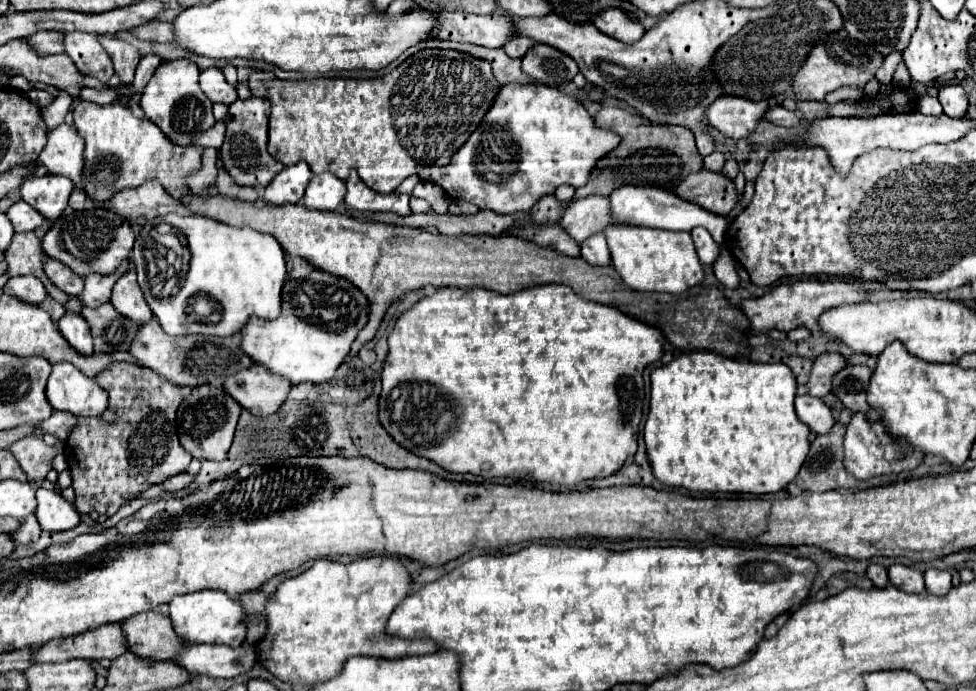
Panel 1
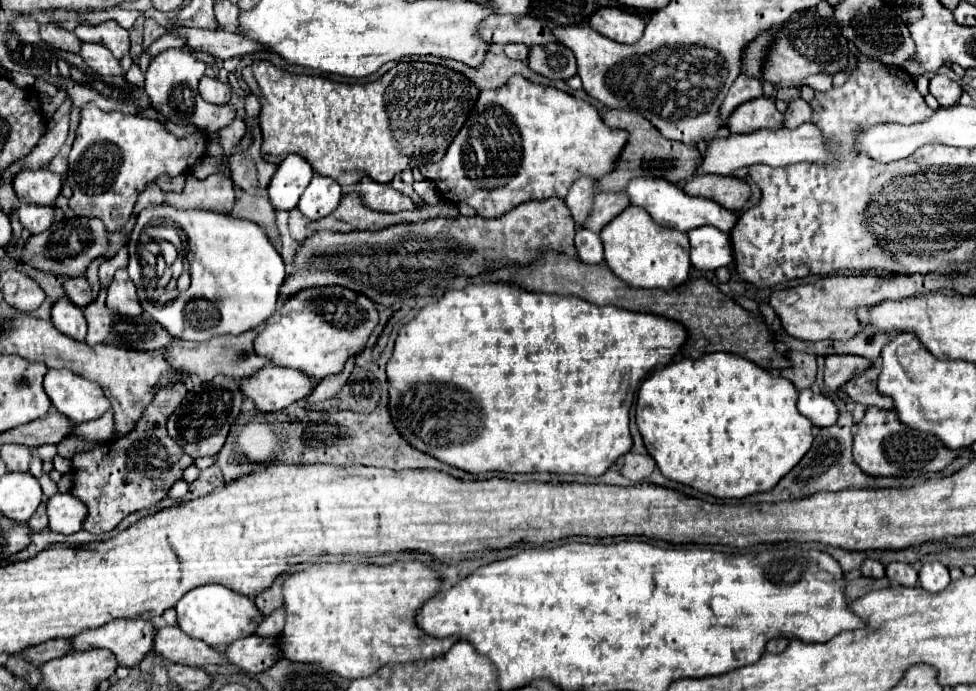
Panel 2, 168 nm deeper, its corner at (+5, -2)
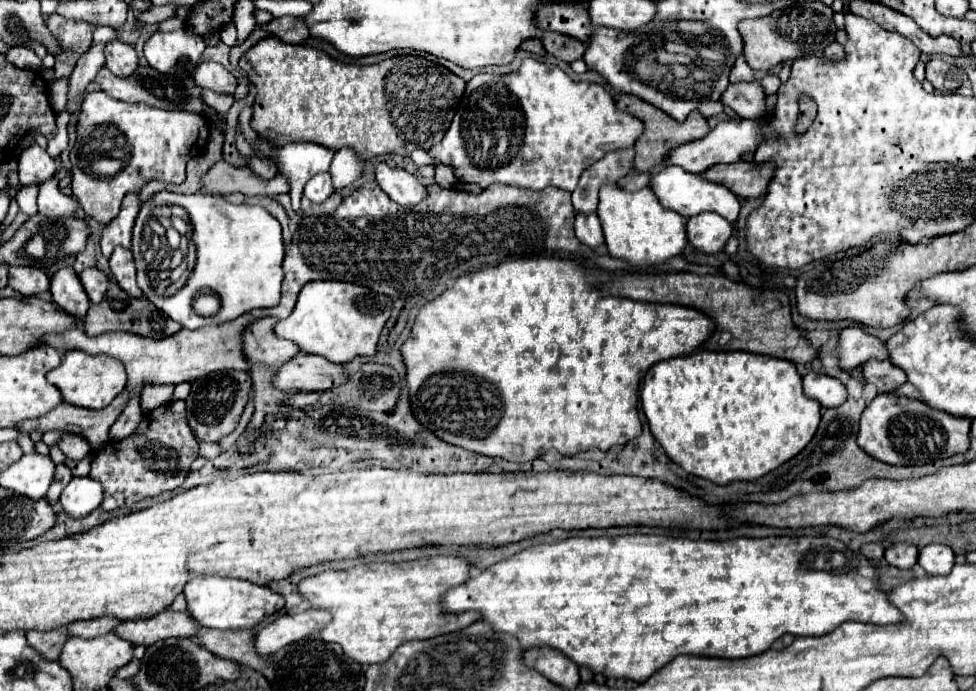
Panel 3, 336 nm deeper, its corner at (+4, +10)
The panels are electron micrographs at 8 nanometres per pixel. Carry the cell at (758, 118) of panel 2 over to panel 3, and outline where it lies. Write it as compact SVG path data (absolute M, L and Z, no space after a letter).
M737 82L729 84L721 94L721 102L733 108L741 118L755 120L765 114L765 92L759 82Z

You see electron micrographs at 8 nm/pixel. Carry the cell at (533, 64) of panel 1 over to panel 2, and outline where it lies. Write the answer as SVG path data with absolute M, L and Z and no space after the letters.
M556 42L530 46L528 56L530 70L550 78L550 80L568 80L576 74L576 58L574 54Z

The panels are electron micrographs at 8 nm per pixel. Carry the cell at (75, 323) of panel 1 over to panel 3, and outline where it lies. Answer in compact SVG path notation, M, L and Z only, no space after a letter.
M69 266L59 268L51 278L51 288L49 290L51 290L53 302L61 310L65 310L65 312L69 312L77 318L83 318L87 314L87 310L91 306L91 300L85 292L77 272L73 272L73 268L69 268Z

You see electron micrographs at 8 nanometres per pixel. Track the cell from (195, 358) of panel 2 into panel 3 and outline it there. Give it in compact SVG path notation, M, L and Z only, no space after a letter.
M261 318L255 320L243 332L243 350L249 364L261 362L279 368L301 352L301 348L295 342L275 336L273 328L277 322L277 318Z

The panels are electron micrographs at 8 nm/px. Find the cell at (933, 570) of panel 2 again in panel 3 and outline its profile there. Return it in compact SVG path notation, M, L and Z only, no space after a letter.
M927 544L919 552L919 564L927 574L949 574L955 564L955 554L945 544Z

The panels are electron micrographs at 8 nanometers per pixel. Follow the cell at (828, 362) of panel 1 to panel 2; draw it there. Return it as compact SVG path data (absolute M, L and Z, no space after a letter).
M850 354L826 356L826 362L824 362L824 390L826 392L838 390L838 386L848 382L856 374L864 372L868 366L872 366L872 362L862 358L862 356L850 356Z

